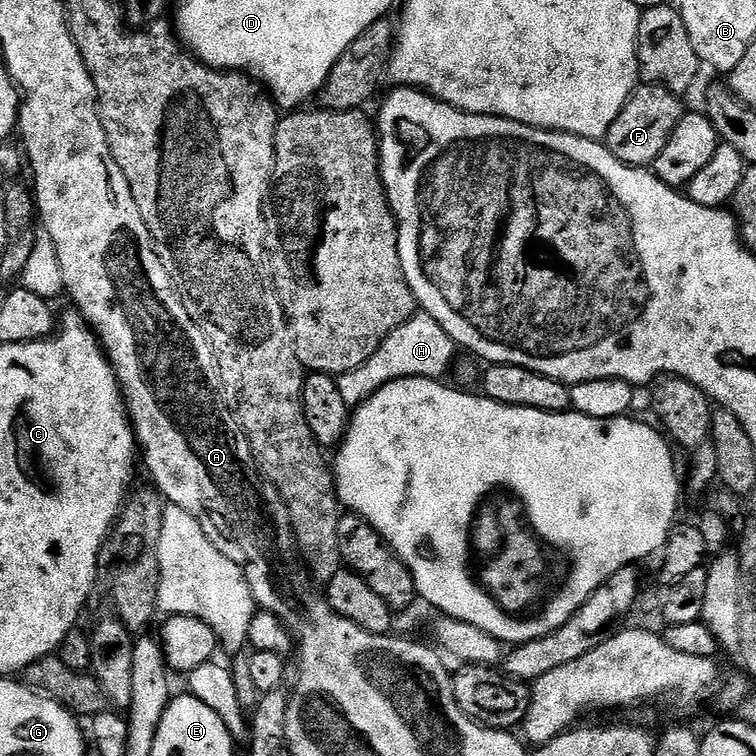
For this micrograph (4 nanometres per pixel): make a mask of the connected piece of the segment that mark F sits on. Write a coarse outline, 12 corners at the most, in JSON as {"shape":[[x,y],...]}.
{"shape":[[641,83],[614,118],[606,146],[651,166],[684,117],[681,97]]}

